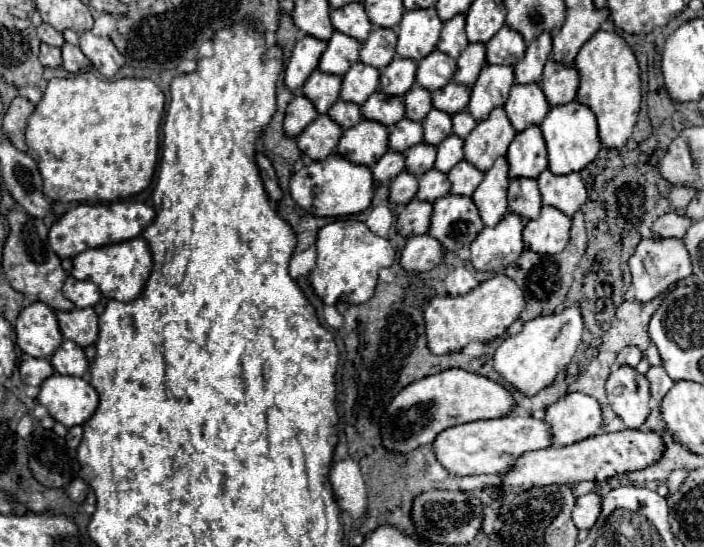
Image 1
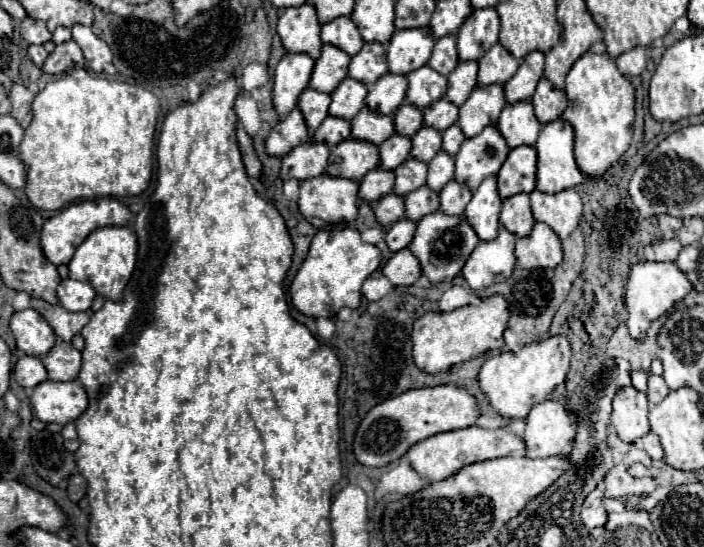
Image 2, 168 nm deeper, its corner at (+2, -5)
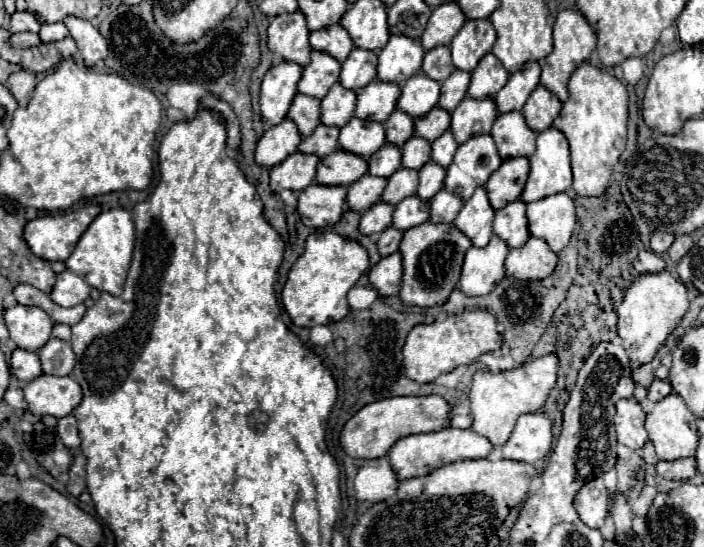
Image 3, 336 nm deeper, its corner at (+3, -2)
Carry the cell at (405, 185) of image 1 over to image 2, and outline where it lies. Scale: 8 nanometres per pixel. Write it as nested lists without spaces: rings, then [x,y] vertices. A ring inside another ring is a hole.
[[[395,192],[383,196],[375,206],[375,216],[377,216],[379,224],[383,224],[383,226],[389,226],[389,224],[401,220],[405,216],[405,198]]]

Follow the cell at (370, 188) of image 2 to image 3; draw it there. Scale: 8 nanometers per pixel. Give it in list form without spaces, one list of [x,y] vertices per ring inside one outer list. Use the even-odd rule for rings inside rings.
[[[364,175],[362,179],[358,179],[356,183],[352,183],[348,187],[348,195],[346,195],[346,203],[350,207],[350,211],[366,211],[372,205],[376,205],[382,197],[382,191],[386,187],[386,179],[382,177],[372,177],[372,175]]]

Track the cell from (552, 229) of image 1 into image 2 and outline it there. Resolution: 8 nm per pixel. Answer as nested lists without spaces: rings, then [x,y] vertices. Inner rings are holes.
[[[537,222],[529,236],[517,238],[515,256],[519,268],[555,268],[563,260],[561,240],[549,226]]]

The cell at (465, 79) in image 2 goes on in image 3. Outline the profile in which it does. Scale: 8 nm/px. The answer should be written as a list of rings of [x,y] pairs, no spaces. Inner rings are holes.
[[[456,69],[456,71],[442,83],[438,107],[446,109],[446,111],[454,111],[454,109],[458,107],[458,103],[466,97],[468,85],[470,85],[470,73]]]

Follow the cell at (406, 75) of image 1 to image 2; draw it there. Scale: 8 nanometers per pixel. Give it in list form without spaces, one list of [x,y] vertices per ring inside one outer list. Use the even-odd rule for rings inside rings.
[[[387,72],[369,88],[365,102],[373,112],[393,116],[395,110],[405,100],[405,92],[407,92],[407,78],[403,74]]]

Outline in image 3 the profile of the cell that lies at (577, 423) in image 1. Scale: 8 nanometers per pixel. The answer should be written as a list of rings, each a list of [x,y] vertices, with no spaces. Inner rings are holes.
[[[538,413],[520,415],[516,427],[502,447],[502,457],[510,461],[524,461],[534,465],[548,455],[552,445],[552,425],[548,417]]]

